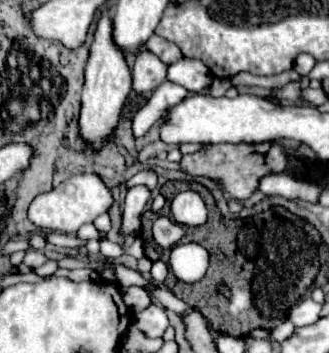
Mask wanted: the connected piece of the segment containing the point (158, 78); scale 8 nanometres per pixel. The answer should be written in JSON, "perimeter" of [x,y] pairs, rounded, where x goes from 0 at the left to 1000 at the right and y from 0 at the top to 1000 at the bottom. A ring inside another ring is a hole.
{"perimeter":[[[422,139],[404,178],[404,258],[447,263],[477,252],[508,224],[508,184],[453,139]]]}

